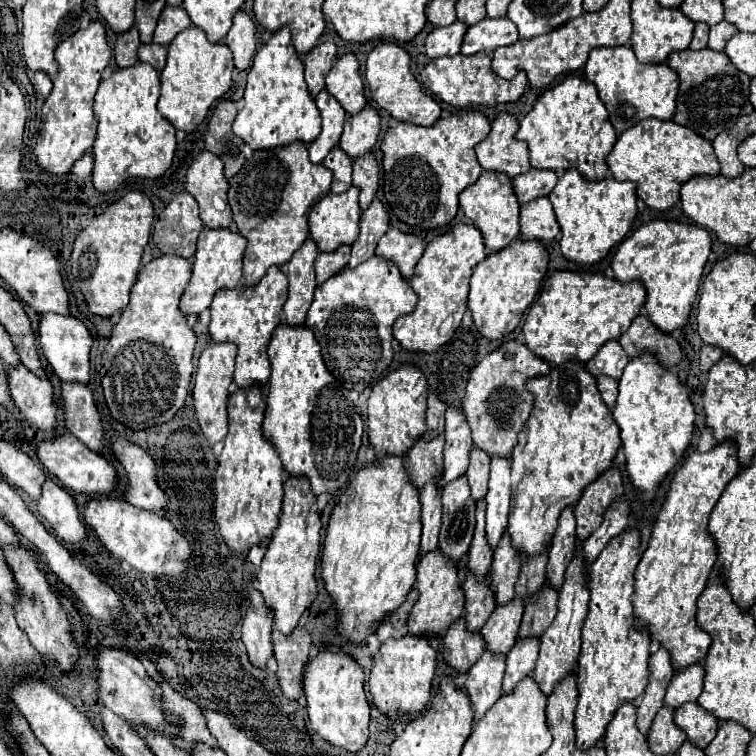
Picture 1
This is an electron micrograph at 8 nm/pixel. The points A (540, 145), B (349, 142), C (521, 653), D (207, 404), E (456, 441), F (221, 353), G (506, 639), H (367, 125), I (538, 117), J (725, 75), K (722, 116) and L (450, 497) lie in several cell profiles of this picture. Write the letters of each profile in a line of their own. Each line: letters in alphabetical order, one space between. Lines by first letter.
A I
B H
C
D F
E
G
J K
L

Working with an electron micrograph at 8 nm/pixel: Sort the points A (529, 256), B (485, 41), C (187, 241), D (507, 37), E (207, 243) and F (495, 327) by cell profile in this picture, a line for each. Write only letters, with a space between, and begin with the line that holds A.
A F
B D
C
E

